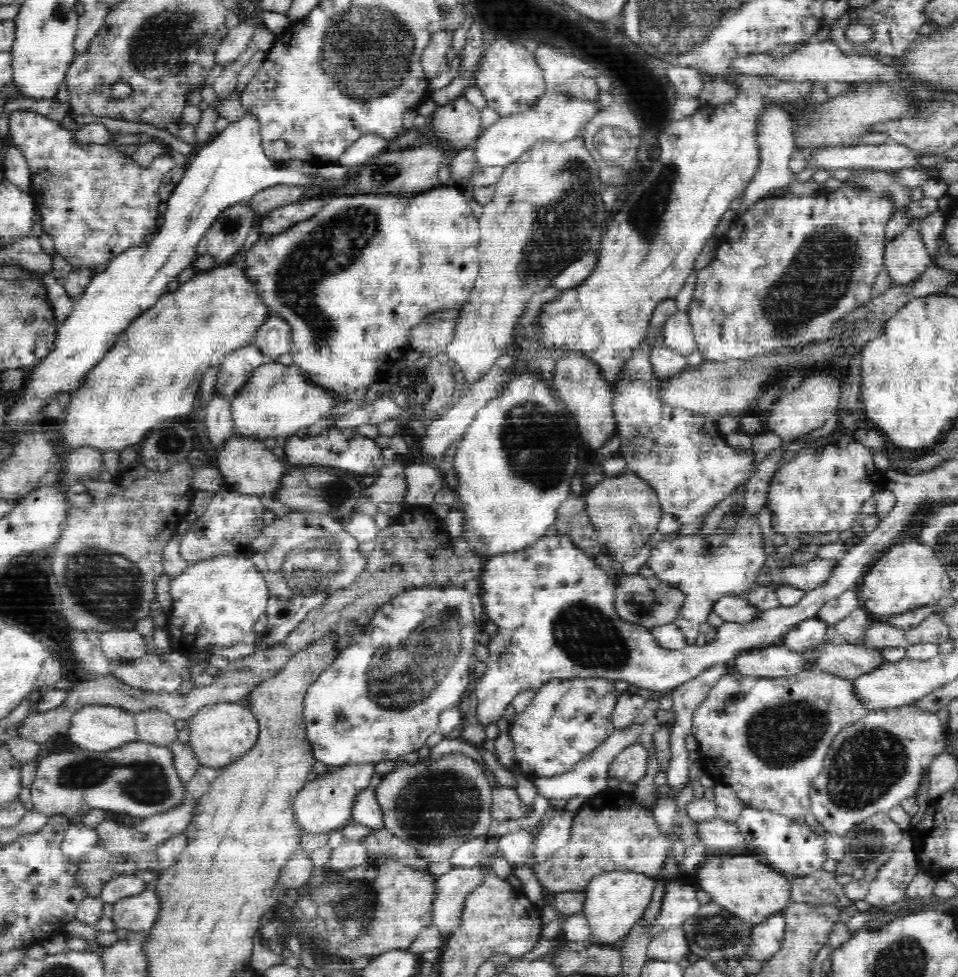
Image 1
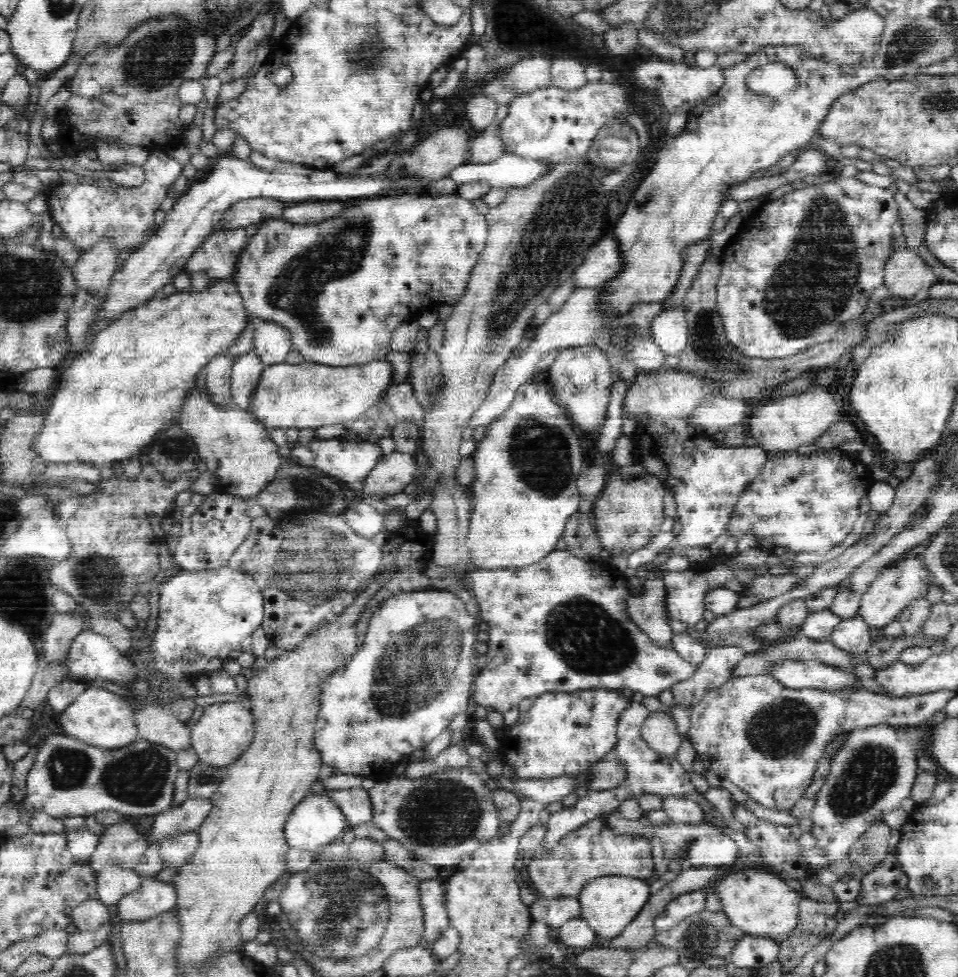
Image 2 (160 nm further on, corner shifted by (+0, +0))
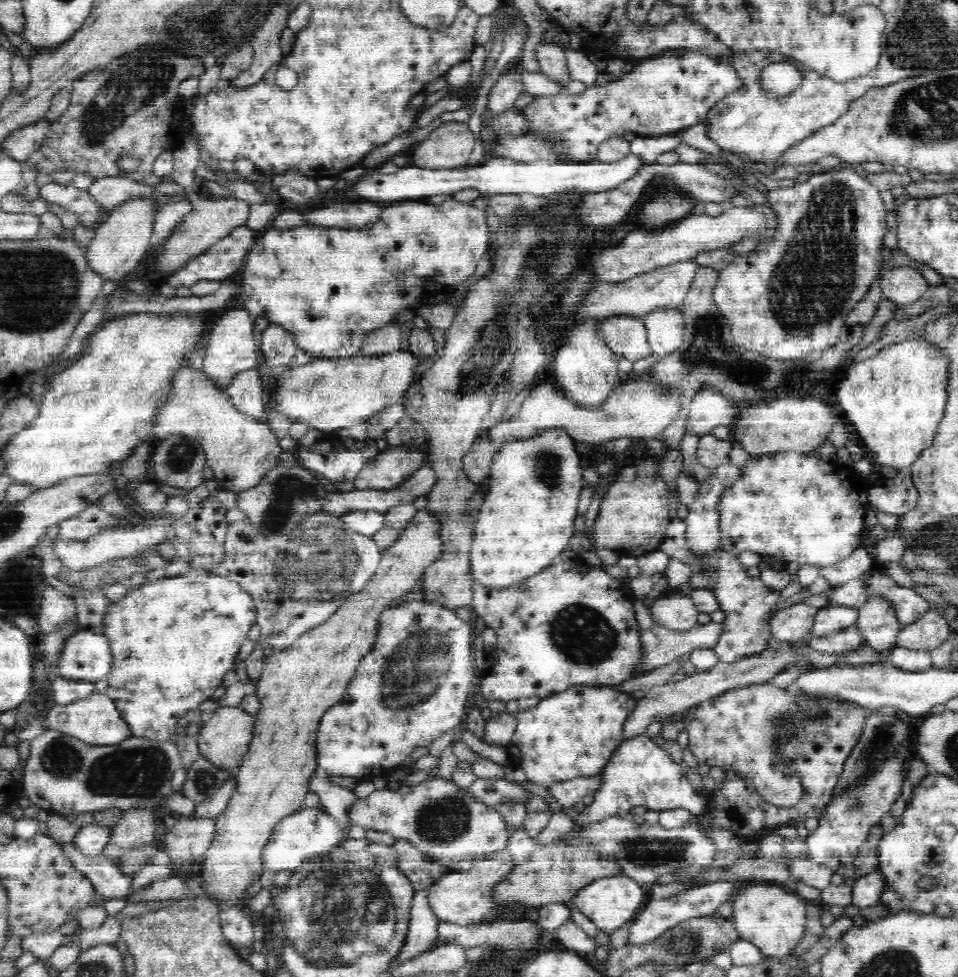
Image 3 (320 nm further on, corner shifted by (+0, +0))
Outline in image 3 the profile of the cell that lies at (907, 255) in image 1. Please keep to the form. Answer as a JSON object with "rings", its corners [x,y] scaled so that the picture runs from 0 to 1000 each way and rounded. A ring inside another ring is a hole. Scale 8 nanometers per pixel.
{"rings":[[[933,272],[923,276],[918,290],[922,303],[938,313],[958,307],[970,294],[960,277],[950,272]]]}

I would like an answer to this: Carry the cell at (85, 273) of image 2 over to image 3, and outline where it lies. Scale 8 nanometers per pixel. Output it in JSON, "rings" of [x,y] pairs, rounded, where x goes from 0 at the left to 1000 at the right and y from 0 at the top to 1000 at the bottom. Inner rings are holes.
{"rings":[[[136,204],[115,216],[109,230],[99,235],[98,245],[90,254],[90,271],[100,279],[108,290],[128,288],[152,258],[157,255],[160,233],[161,206],[157,204]]]}

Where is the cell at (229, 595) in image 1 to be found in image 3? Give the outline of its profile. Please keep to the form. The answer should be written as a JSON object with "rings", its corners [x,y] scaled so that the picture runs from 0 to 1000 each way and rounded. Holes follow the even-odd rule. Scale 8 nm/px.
{"rings":[[[199,583],[193,588],[188,588],[188,590],[171,591],[163,596],[154,595],[145,603],[136,603],[126,615],[117,617],[110,634],[112,639],[110,650],[115,654],[119,668],[118,688],[110,695],[97,698],[98,706],[118,715],[122,726],[126,729],[127,736],[132,737],[136,747],[139,748],[140,754],[176,757],[183,751],[183,743],[187,734],[194,731],[196,727],[205,726],[211,718],[222,714],[222,708],[232,698],[232,692],[242,686],[248,666],[255,655],[257,655],[259,645],[268,637],[268,621],[264,610],[261,610],[261,607],[257,605],[257,602],[251,600],[251,597],[224,586]]]}

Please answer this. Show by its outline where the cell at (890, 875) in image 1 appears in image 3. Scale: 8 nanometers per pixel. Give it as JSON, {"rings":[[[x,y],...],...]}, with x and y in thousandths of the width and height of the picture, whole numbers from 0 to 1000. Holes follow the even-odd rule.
{"rings":[[[915,888],[907,895],[895,899],[889,908],[888,925],[900,931],[906,927],[919,925],[926,910],[926,897]]]}

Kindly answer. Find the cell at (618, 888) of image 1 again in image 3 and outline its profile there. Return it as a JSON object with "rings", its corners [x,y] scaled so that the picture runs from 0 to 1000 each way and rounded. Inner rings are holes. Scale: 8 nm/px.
{"rings":[[[652,895],[639,898],[625,899],[617,903],[596,921],[601,929],[618,943],[628,955],[640,956],[659,941],[664,940],[668,929],[677,921],[670,909],[670,905]]]}

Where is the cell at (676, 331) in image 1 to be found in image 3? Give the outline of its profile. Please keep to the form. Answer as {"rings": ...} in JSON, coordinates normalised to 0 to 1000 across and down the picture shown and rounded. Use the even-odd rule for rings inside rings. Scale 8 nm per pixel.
{"rings":[[[685,316],[669,324],[683,362],[689,365],[706,360],[713,351],[715,328],[709,316]]]}

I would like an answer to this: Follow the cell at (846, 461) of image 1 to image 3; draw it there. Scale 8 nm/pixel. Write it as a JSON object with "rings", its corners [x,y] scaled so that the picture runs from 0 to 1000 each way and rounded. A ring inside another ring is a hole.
{"rings":[[[822,462],[794,466],[782,476],[775,491],[754,510],[753,562],[764,569],[783,563],[818,577],[832,575],[834,579],[842,576],[857,581],[865,579],[883,571],[902,546],[907,520],[905,499],[903,490],[894,484],[890,476],[877,478],[871,469],[858,468],[853,463]]]}

